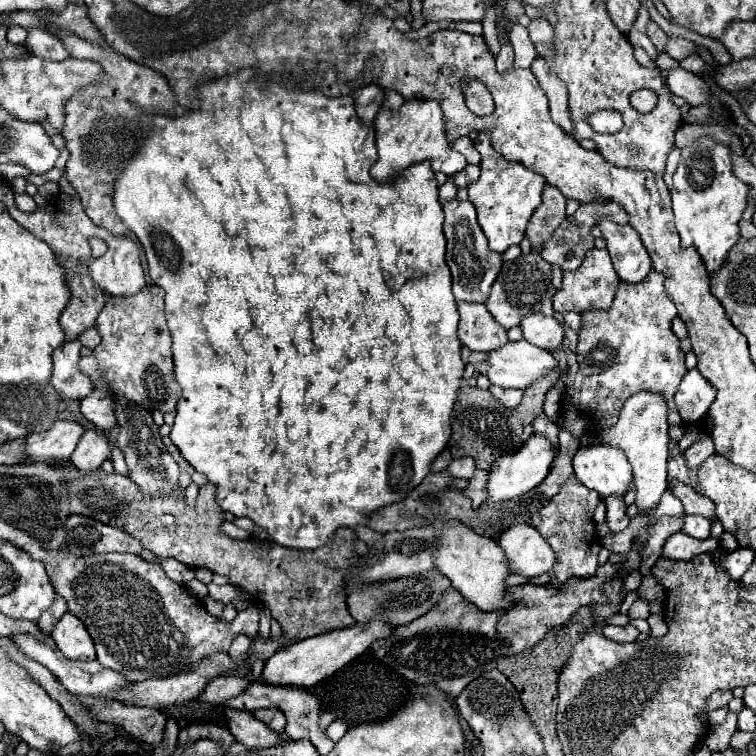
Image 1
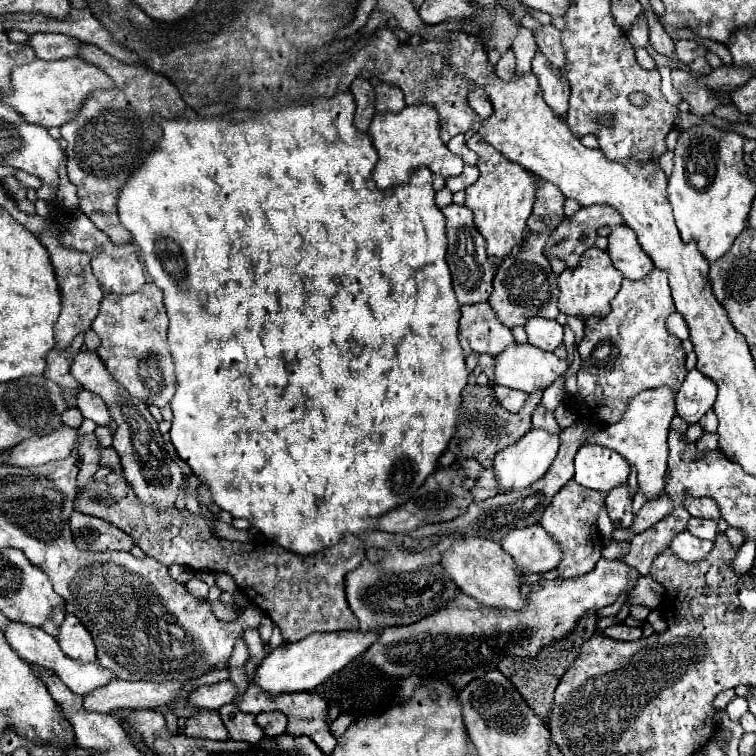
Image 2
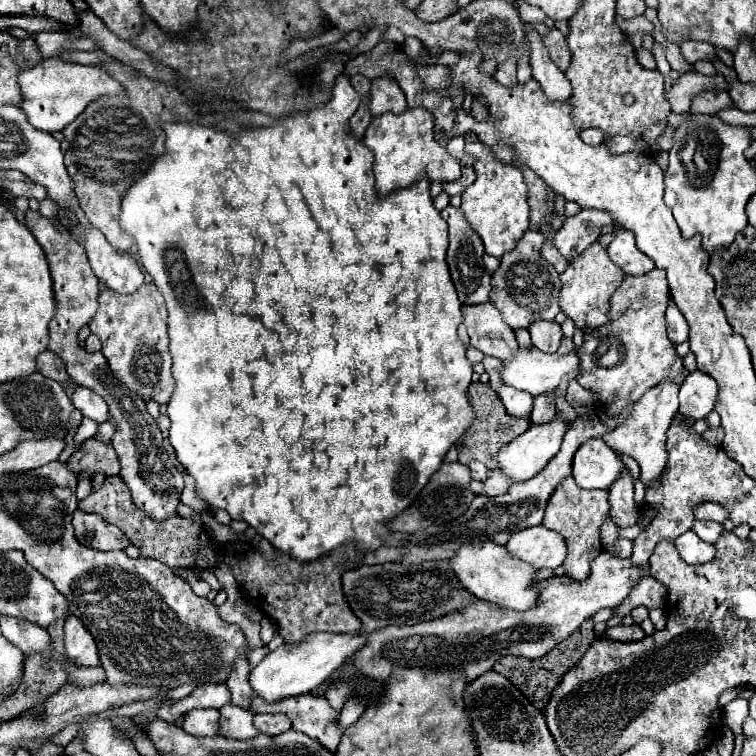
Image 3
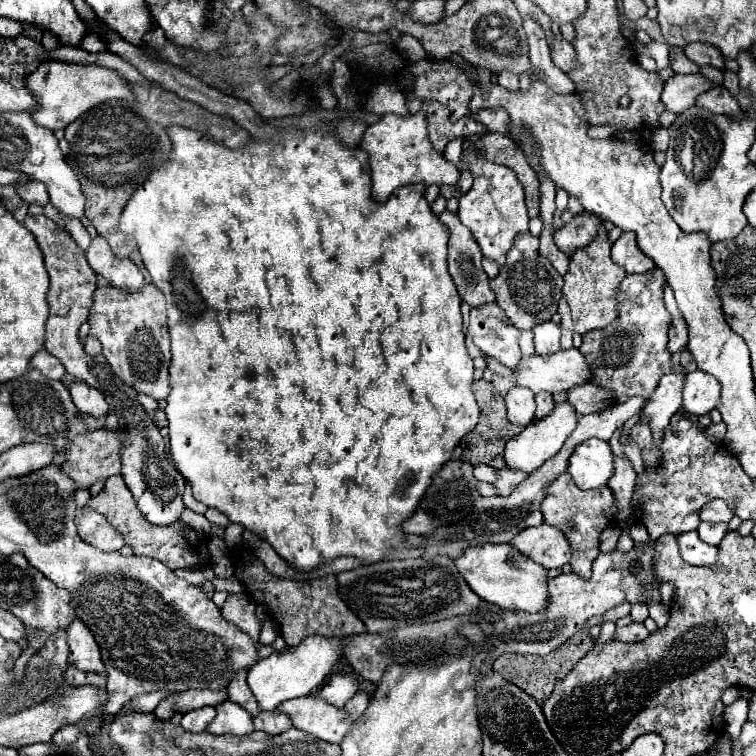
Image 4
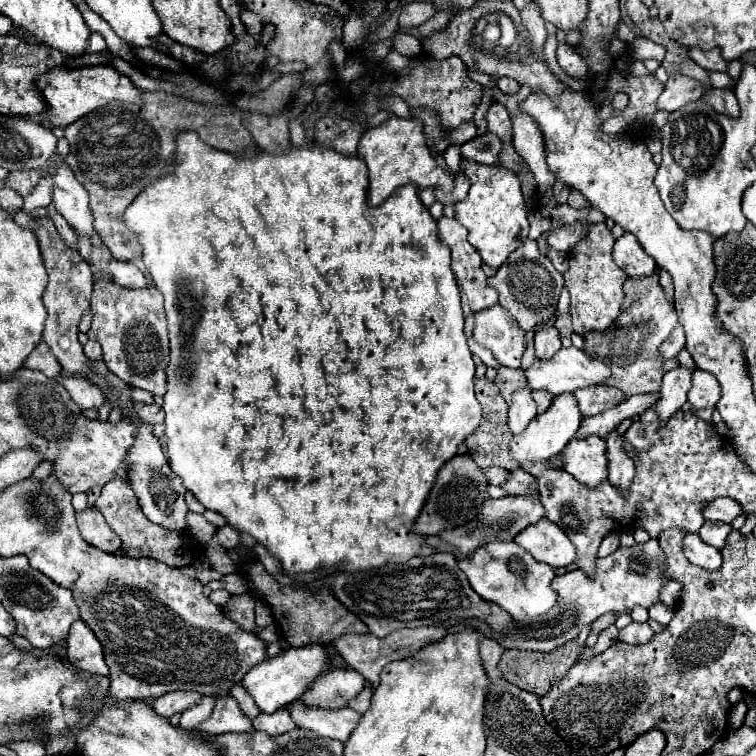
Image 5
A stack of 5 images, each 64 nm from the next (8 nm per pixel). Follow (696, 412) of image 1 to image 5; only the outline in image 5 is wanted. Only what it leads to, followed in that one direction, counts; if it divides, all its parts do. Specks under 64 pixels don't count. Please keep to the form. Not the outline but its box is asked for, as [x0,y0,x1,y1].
[688,368,720,410]

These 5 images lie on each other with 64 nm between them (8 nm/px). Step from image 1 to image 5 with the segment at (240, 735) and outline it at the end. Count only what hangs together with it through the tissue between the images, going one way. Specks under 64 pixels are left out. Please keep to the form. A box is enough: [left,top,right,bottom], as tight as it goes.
[198,696,252,736]

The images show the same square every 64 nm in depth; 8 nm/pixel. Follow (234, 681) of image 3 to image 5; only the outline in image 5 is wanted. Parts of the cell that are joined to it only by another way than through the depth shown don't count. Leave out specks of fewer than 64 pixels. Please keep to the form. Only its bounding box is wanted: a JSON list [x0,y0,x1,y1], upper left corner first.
[230,682,260,718]

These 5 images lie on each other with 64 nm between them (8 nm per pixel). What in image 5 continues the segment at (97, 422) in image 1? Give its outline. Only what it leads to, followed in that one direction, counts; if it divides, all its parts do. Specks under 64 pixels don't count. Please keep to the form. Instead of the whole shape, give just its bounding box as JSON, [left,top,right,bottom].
[56,376,104,410]

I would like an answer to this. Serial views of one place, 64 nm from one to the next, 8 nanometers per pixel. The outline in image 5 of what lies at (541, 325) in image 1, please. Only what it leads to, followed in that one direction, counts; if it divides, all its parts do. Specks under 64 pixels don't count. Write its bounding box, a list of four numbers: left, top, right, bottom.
[534,326,560,358]

